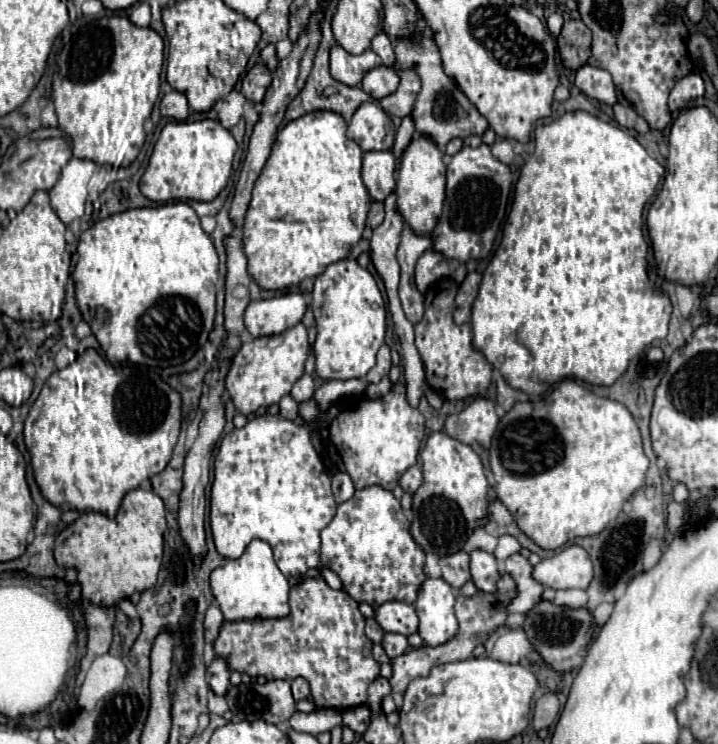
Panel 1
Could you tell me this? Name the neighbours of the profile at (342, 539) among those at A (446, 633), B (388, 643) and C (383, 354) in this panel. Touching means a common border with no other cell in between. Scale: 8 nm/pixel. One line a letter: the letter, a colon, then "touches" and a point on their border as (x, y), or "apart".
A: touches (418, 589)
B: apart
C: apart

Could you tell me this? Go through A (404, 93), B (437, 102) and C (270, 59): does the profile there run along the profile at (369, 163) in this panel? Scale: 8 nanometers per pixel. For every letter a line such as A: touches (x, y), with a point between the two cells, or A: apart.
A: apart
B: apart
C: apart

